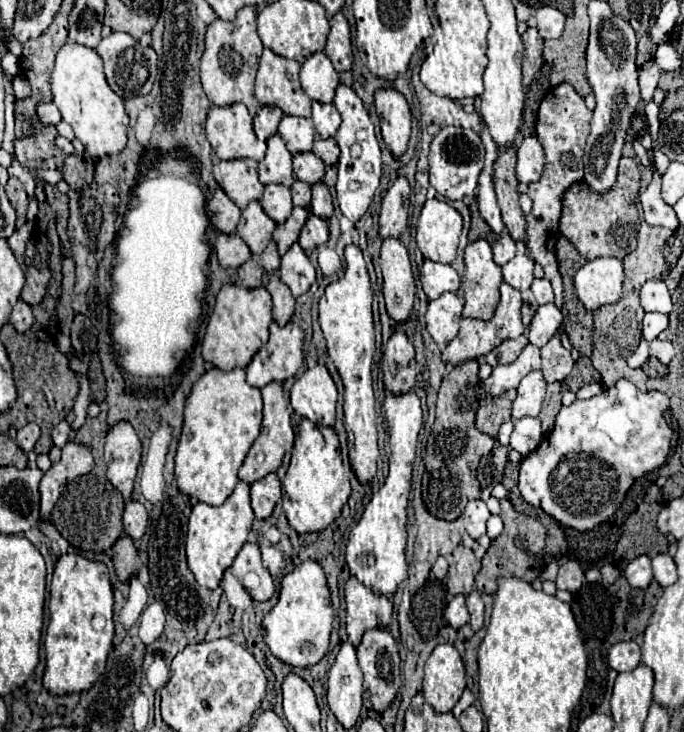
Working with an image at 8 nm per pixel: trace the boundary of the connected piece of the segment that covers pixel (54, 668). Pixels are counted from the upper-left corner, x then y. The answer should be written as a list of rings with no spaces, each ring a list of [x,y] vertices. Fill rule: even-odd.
[[[65,553],[57,559],[51,591],[49,591],[49,627],[45,635],[45,653],[47,653],[47,669],[45,669],[45,687],[51,693],[73,693],[77,689],[89,689],[93,681],[97,681],[97,673],[105,669],[105,657],[113,645],[115,625],[113,625],[113,591],[109,581],[109,569],[105,563],[87,559],[83,555]],[[103,617],[105,623],[101,629],[95,629],[93,619]]]

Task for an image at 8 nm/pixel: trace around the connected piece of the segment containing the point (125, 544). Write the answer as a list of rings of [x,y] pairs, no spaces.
[[[123,535],[123,537],[119,537],[115,541],[115,545],[111,547],[111,559],[113,559],[115,571],[117,571],[121,581],[129,579],[143,565],[141,559],[139,559],[139,553],[137,553],[135,541],[131,537],[127,537],[127,535]]]

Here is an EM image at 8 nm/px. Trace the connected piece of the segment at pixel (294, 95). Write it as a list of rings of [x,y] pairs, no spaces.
[[[265,49],[259,61],[255,97],[259,105],[275,105],[285,115],[311,117],[311,99],[299,85],[301,65],[293,59],[275,55],[271,49]]]

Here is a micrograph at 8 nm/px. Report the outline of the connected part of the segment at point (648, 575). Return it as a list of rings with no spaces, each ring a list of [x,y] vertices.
[[[639,555],[637,559],[633,559],[625,569],[623,569],[625,579],[629,581],[631,587],[637,589],[647,589],[649,583],[653,581],[653,573],[651,573],[651,559],[647,555]]]

